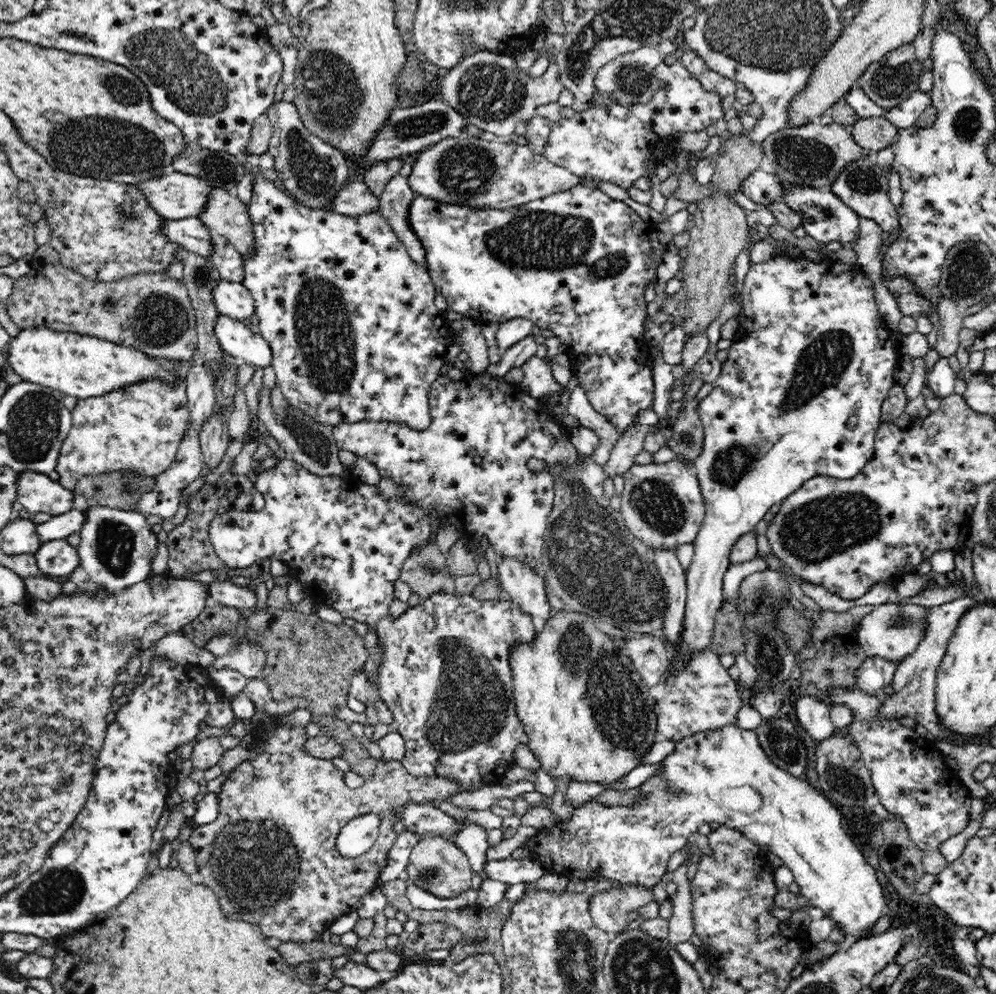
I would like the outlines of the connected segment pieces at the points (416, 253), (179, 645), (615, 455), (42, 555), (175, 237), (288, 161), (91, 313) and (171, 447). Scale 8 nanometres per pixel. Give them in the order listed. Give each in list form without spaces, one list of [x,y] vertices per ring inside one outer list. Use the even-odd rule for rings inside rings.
[[[399,174],[393,176],[379,197],[379,213],[390,223],[412,260],[426,268],[426,249],[422,247],[418,235],[412,231],[408,219],[414,198],[414,190],[410,187],[408,179]]]
[[[181,632],[170,633],[154,643],[154,651],[165,657],[173,657],[174,661],[186,662],[190,665],[202,665],[207,668],[216,656],[204,647],[196,646],[190,638]]]
[[[653,409],[640,412],[640,422],[629,427],[614,444],[608,462],[603,466],[605,478],[612,480],[616,476],[622,476],[634,464],[634,457],[643,449],[650,426],[658,424],[659,420]]]
[[[67,540],[42,543],[34,556],[40,571],[50,577],[72,576],[81,567],[77,548]]]
[[[196,217],[170,220],[165,223],[164,232],[171,241],[177,242],[186,250],[208,257],[214,252],[212,235],[207,226]]]
[[[283,100],[274,102],[266,114],[272,127],[276,126],[269,142],[269,152],[275,158],[273,168],[278,172],[278,178],[284,182],[288,195],[294,196],[295,203],[303,207],[333,210],[334,198],[352,178],[346,156],[310,133],[293,103]]]
[[[33,259],[30,270],[14,281],[13,290],[6,299],[6,310],[13,324],[22,331],[30,328],[49,328],[56,332],[94,336],[115,344],[125,345],[145,352],[155,359],[192,360],[197,352],[197,320],[193,306],[182,280],[172,279],[167,272],[156,275],[134,275],[114,283],[91,282],[58,260],[44,263]]]
[[[157,379],[136,386],[114,391],[110,395],[94,396],[92,399],[78,399],[71,411],[73,416],[69,435],[61,446],[55,470],[64,488],[75,490],[76,483],[86,475],[104,475],[106,472],[130,472],[136,476],[155,478],[174,462],[178,445],[183,439],[190,420],[187,407],[187,384],[178,383],[170,388]]]

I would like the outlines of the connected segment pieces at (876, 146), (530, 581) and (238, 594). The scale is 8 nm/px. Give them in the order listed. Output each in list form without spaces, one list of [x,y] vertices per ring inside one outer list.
[[[884,117],[859,118],[856,121],[850,132],[857,144],[866,152],[877,153],[894,145],[897,140],[899,130]]]
[[[516,558],[498,562],[498,573],[503,590],[522,613],[542,621],[552,617],[543,573],[530,569],[526,564],[516,561]]]
[[[230,581],[212,582],[209,585],[209,592],[212,603],[244,609],[247,614],[255,610],[258,602],[255,592],[248,587],[236,586]]]

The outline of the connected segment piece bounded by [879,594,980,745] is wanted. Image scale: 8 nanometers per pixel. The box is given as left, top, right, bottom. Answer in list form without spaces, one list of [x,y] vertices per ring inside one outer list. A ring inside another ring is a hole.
[[[969,594],[962,598],[957,598],[953,602],[948,602],[940,606],[932,607],[929,615],[929,626],[926,628],[924,640],[918,644],[912,655],[906,656],[902,663],[899,663],[893,679],[894,694],[884,695],[879,706],[879,714],[883,718],[914,718],[917,723],[922,724],[931,738],[936,740],[948,741],[954,745],[964,745],[965,741],[957,740],[954,736],[948,736],[938,724],[937,712],[935,709],[935,687],[938,675],[938,667],[944,658],[947,644],[950,642],[955,628],[958,626],[960,618],[977,606],[980,602],[979,597],[971,597]]]

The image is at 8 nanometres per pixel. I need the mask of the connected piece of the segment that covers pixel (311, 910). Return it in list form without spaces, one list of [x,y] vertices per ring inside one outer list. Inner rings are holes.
[[[274,720],[264,728],[264,730],[258,730],[258,728],[252,728],[254,736],[260,740],[260,746],[262,746],[262,754],[246,760],[246,762],[240,763],[236,768],[230,771],[225,782],[223,783],[218,797],[218,816],[215,822],[208,825],[193,826],[192,832],[189,838],[190,846],[196,855],[197,871],[202,874],[204,880],[203,885],[210,888],[218,899],[221,911],[230,920],[242,920],[250,924],[258,925],[261,931],[270,938],[278,938],[283,942],[291,943],[312,943],[314,939],[318,939],[319,935],[326,930],[329,930],[330,926],[336,922],[339,916],[344,914],[350,914],[357,908],[360,898],[370,894],[375,887],[378,886],[377,881],[380,878],[380,872],[382,866],[386,864],[388,858],[388,852],[392,848],[394,841],[397,838],[397,832],[394,831],[394,826],[398,822],[398,818],[404,815],[404,806],[406,804],[431,804],[430,802],[445,802],[450,796],[456,796],[458,792],[462,792],[464,785],[459,780],[450,777],[439,776],[412,776],[402,762],[394,762],[392,760],[386,760],[381,757],[376,763],[376,770],[374,770],[370,778],[365,779],[365,784],[356,789],[350,789],[344,783],[344,771],[338,769],[331,760],[321,759],[315,756],[310,756],[308,750],[305,748],[305,744],[308,742],[308,734],[306,734],[306,728],[300,726],[278,726]],[[362,814],[375,814],[379,816],[380,827],[379,833],[376,837],[374,844],[364,854],[355,857],[345,857],[336,849],[336,838],[341,829],[354,820],[356,816],[362,816]]]

